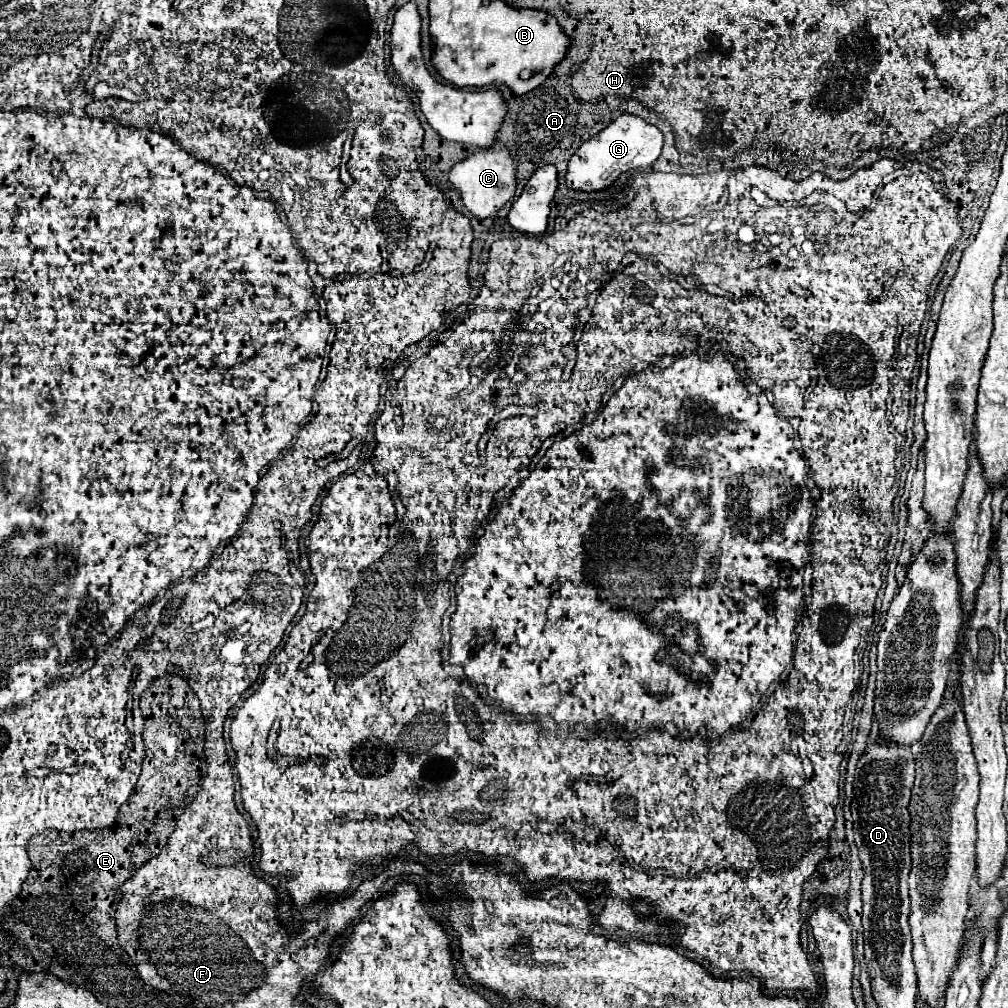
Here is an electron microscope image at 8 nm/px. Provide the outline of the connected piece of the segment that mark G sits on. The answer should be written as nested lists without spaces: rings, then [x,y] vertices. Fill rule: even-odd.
[[[623,113],[609,127],[599,131],[595,137],[585,141],[569,159],[565,171],[565,183],[571,189],[579,191],[601,191],[607,189],[623,171],[631,169],[649,169],[649,165],[661,155],[663,133],[649,125],[643,117]]]

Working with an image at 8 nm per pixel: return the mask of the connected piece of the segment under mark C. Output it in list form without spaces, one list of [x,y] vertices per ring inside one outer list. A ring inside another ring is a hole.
[[[493,145],[489,149],[479,149],[463,161],[455,163],[449,171],[449,183],[461,193],[461,201],[467,211],[477,219],[487,219],[497,213],[515,195],[515,165],[507,149]]]

